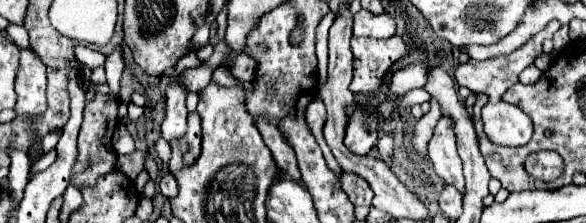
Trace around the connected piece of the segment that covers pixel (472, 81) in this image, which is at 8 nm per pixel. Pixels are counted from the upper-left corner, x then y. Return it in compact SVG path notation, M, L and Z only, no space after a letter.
M549 22L541 32L537 32L535 36L531 36L531 40L527 40L521 48L517 48L515 52L511 52L507 56L497 56L497 58L489 58L489 60L483 61L469 60L464 64L459 64L455 70L457 84L469 88L475 94L487 94L489 98L499 100L503 96L503 92L509 90L517 82L517 76L521 74L521 70L527 68L527 66L531 66L533 60L543 52L541 50L541 42L545 38L551 38L557 30L559 30L559 22Z

